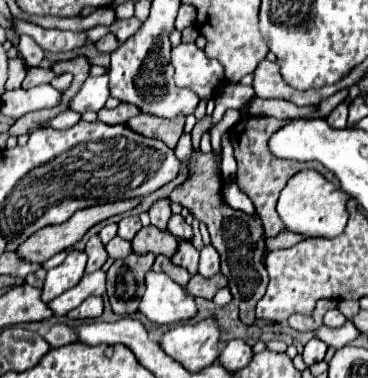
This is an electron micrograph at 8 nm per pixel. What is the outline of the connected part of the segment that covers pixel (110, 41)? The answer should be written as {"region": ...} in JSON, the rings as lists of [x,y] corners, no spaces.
{"region":[[[108,33],[108,35],[104,35],[102,39],[96,41],[96,49],[102,51],[102,53],[112,53],[116,47],[118,47],[118,39],[112,33]]]}

